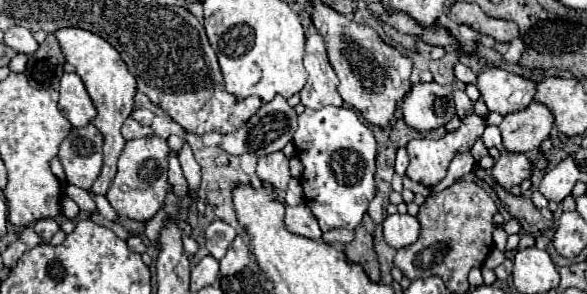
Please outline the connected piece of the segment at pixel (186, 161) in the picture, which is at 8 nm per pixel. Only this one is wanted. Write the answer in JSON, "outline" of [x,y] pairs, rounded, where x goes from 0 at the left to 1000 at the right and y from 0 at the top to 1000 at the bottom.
{"outline":[[[315,490],[312,510],[305,517],[305,551],[308,551],[312,592],[315,592],[319,619],[322,619],[322,660],[332,673],[336,667],[336,646],[342,633],[342,565],[329,537],[329,517],[325,517],[325,497],[322,490]]]}

